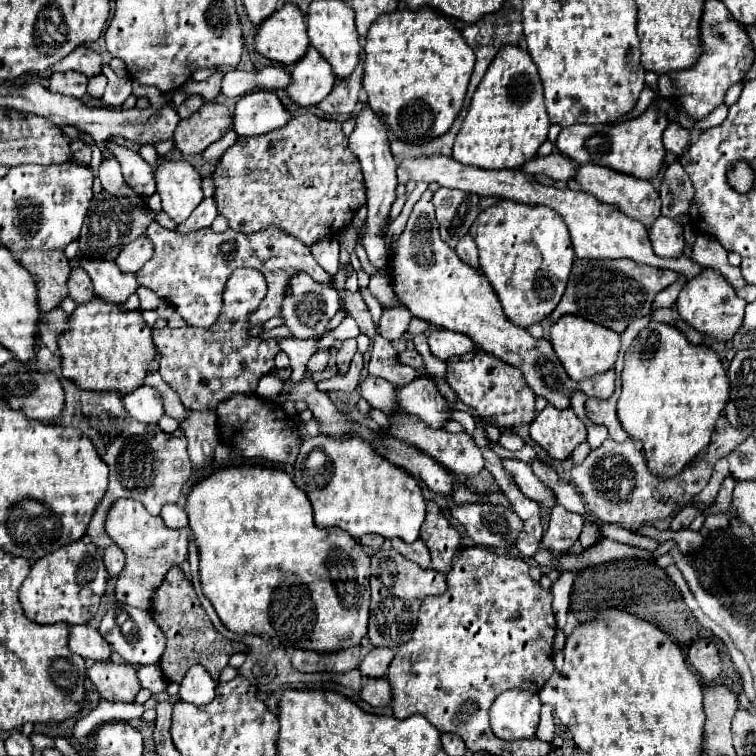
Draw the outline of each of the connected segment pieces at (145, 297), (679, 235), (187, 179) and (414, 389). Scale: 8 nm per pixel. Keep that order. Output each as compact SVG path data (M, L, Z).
M139 287L137 295L141 299L141 309L157 309L157 305L161 303L161 297L147 287Z
M661 215L649 227L649 239L659 257L679 257L683 253L683 227L677 221L669 221L669 217Z
M163 155L153 165L157 193L163 201L163 211L176 225L186 221L193 209L203 201L201 175L187 161L173 161Z
M429 375L415 377L405 385L395 385L395 389L397 389L397 403L401 411L417 415L433 429L441 429L449 421L447 415L449 403L439 393L437 385Z

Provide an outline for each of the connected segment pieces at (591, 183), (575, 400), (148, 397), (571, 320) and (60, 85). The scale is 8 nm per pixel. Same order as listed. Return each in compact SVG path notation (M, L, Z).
M593 163L577 165L575 181L581 185L581 189L585 193L595 195L603 203L617 205L625 215L641 221L645 227L649 227L661 215L661 199L651 181L637 181L637 177L629 177L625 173L617 173L613 169L605 169L601 165L593 165Z
M574 392L571 397L571 408L573 408L575 414L582 421L582 416L587 416L585 411L585 401L588 397L582 392Z
M141 385L137 391L121 395L121 401L125 405L125 411L141 423L157 423L163 415L161 393L153 387Z
M565 315L551 325L551 345L561 365L565 367L567 375L575 383L581 383L583 379L589 379L593 375L613 369L619 355L619 347L621 347L621 337L619 333L613 333L613 329L605 329L603 325L585 321L583 317Z
M63 71L51 75L49 91L69 95L69 97L83 97L87 93L87 77L77 71Z

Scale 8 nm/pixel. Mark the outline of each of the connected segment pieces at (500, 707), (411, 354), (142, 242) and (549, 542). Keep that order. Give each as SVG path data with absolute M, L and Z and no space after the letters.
M505 691L501 693L491 709L491 729L503 741L531 739L539 725L541 701L531 691Z
M405 349L405 351L401 351L397 357L399 357L401 363L405 363L405 365L413 365L415 369L421 369L421 367L425 365L425 363L423 363L423 357L419 355L417 349Z
M141 235L141 237L137 237L137 241L125 245L125 249L121 249L115 263L125 273L129 273L129 271L137 273L141 269L141 265L145 265L145 261L149 261L151 255L153 255L153 243L147 241L145 235Z
M559 505L553 507L551 511L551 521L549 529L543 535L541 547L551 551L551 553L567 553L571 547L577 543L579 533L583 529L583 515L571 513Z

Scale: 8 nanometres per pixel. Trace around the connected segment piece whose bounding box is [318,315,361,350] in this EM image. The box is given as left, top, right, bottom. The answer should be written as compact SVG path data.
M347 315L337 328L328 332L320 339L318 350L331 348L335 340L344 341L349 338L357 338L360 333L361 331L353 317Z

